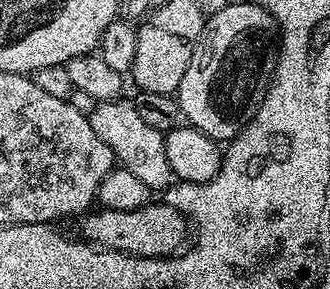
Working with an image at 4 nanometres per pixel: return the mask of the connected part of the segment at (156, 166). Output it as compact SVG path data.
M123 99L101 100L90 114L90 120L98 139L110 147L113 158L123 168L134 171L142 183L146 183L149 191L163 191L173 184L174 178L170 171L170 163L166 159L166 143L164 134L154 127L149 127L138 116L135 104L131 100Z

